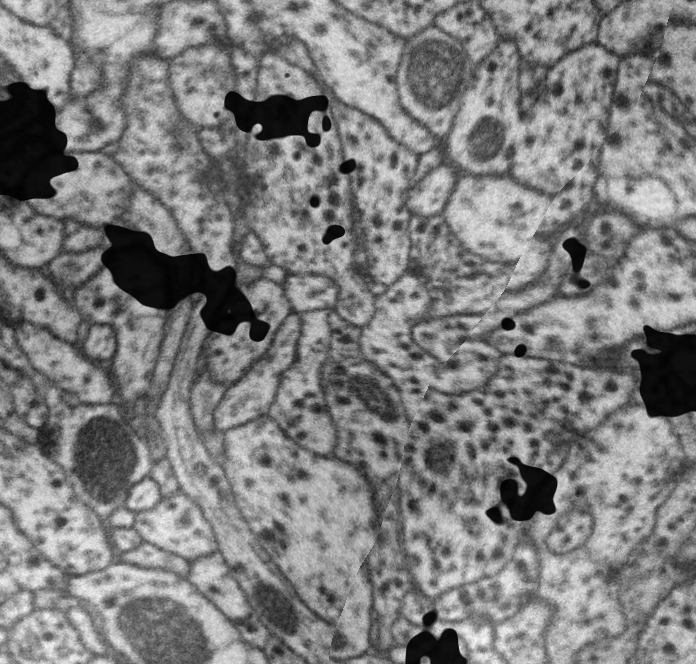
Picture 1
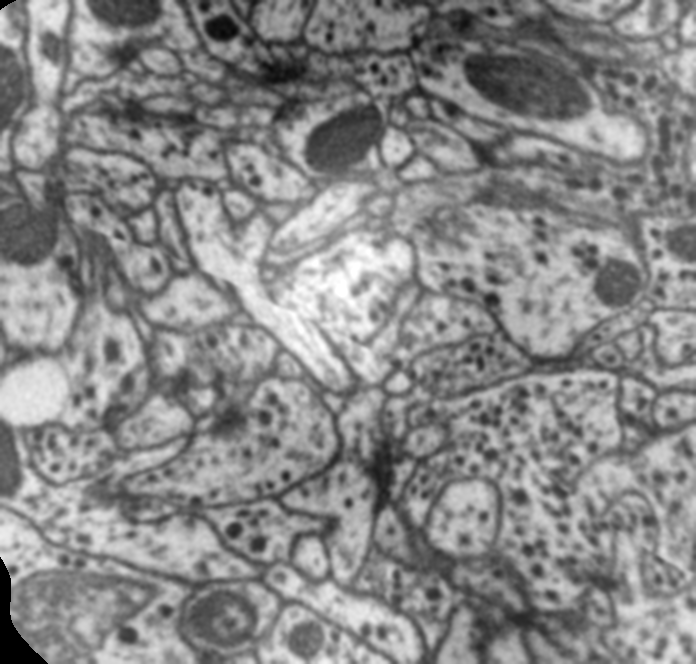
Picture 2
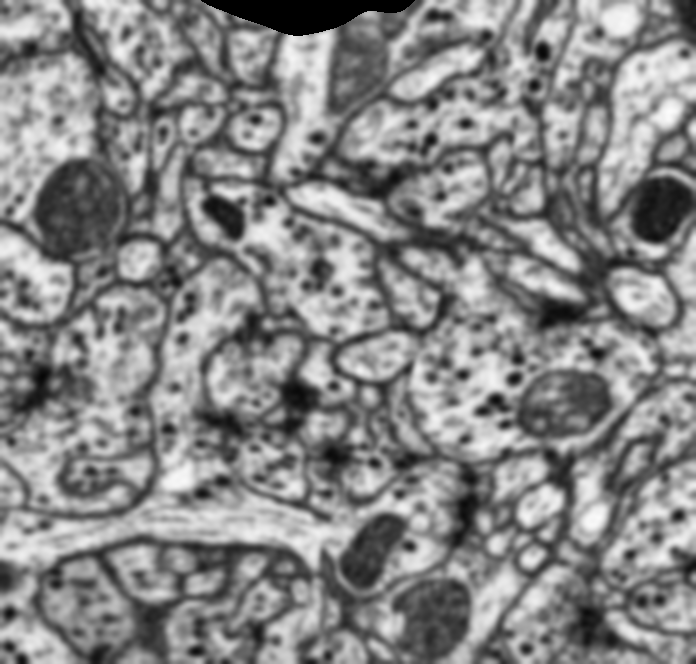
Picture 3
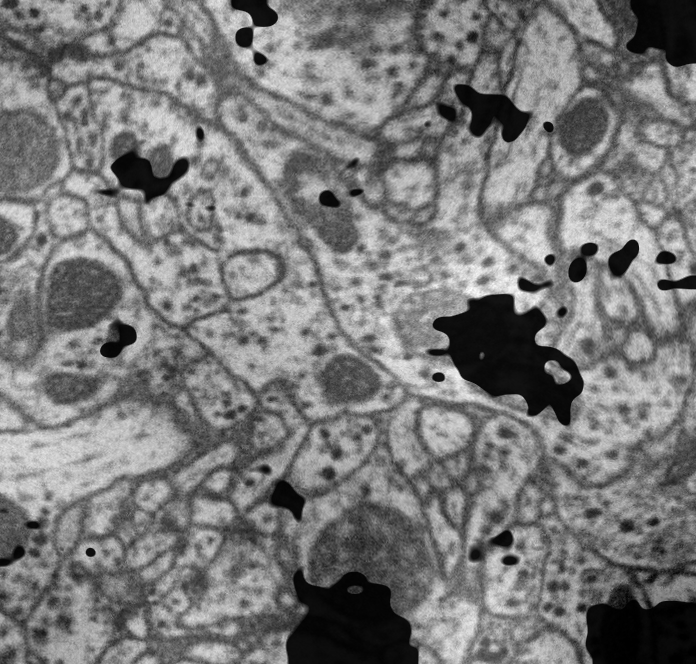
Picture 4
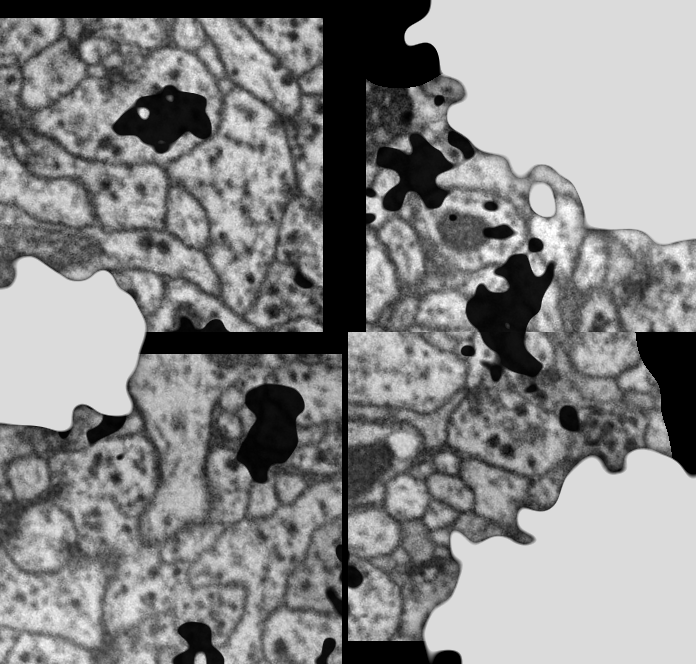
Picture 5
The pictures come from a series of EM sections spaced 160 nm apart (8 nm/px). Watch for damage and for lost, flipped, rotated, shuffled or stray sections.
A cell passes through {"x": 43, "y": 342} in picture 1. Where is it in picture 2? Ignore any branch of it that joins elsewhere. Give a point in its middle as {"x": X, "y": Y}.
{"x": 273, "y": 178}

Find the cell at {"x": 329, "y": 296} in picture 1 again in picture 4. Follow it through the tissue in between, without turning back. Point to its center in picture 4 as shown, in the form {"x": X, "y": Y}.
{"x": 287, "y": 337}

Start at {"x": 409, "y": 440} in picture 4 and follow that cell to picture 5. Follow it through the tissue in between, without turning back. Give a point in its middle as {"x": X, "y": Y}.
{"x": 368, "y": 533}

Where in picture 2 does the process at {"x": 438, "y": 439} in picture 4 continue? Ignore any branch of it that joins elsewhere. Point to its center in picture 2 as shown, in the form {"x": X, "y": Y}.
{"x": 395, "y": 145}

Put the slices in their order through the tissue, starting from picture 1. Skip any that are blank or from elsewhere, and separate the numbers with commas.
1, 2, 5, 3, 4

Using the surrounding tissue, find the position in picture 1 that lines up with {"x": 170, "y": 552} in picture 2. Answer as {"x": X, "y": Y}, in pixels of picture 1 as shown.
{"x": 357, "y": 53}

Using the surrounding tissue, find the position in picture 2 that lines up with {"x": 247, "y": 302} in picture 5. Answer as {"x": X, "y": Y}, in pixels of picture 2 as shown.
{"x": 348, "y": 613}

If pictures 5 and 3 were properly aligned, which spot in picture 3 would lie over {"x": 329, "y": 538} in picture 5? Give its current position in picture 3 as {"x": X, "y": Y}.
{"x": 95, "y": 610}

